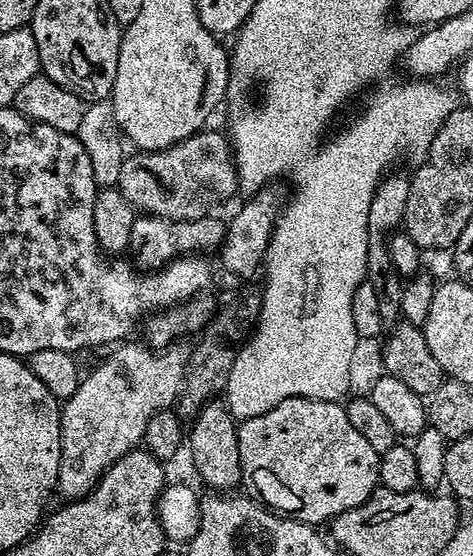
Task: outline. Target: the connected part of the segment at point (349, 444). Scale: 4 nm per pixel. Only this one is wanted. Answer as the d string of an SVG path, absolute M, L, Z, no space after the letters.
M291 397L262 415L243 418L236 426L236 434L243 484L248 484L253 489L251 492L269 510L287 515L294 521L320 527L324 520L325 524L329 519L342 515L342 511L350 511L366 503L368 496L378 488L380 454L366 443L358 427L350 423L343 404L315 401L312 397Z

